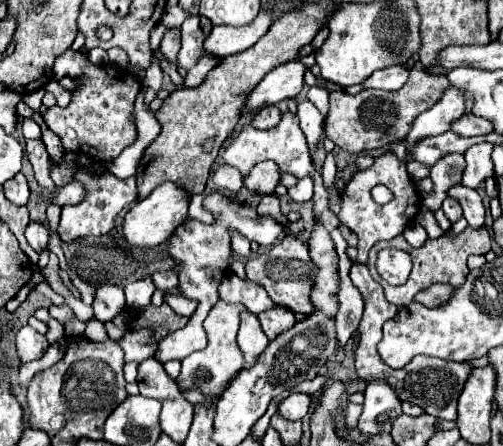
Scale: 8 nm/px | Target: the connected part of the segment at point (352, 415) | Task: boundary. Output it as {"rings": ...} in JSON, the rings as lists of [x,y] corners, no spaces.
{"rings":[[[353,402],[347,404],[347,408],[345,408],[345,420],[347,420],[347,426],[349,428],[355,428],[357,426],[357,420],[361,416],[361,410],[363,410],[361,404],[353,404]]]}

